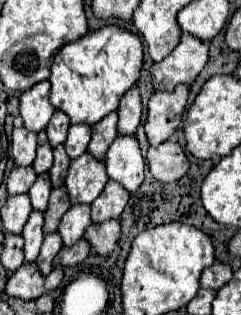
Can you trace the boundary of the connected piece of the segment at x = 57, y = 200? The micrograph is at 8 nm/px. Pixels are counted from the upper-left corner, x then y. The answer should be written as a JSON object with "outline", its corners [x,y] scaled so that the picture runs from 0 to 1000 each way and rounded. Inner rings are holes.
{"outline":[[[270,587],[237,594],[212,606],[212,632],[203,632],[203,657],[187,670],[187,714],[178,714],[178,733],[187,740],[212,740],[212,733],[237,733],[245,708],[253,708],[253,689],[270,683],[270,670],[286,663],[286,613],[270,600]]]}

